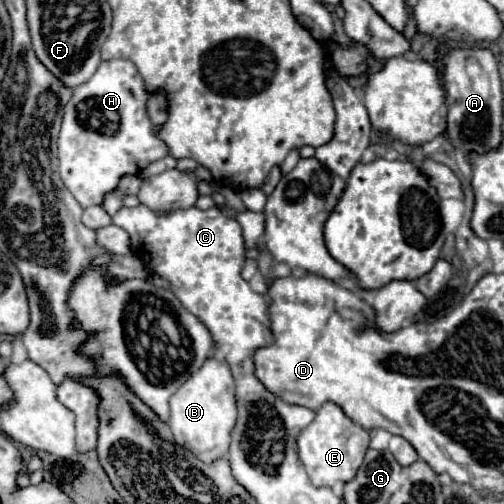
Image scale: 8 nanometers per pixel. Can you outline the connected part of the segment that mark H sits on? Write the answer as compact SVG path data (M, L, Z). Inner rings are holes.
M129 60L101 62L91 80L73 90L59 134L59 172L83 208L101 204L103 196L117 188L121 176L139 174L151 162L169 156L167 144L153 130L147 100L145 82Z

